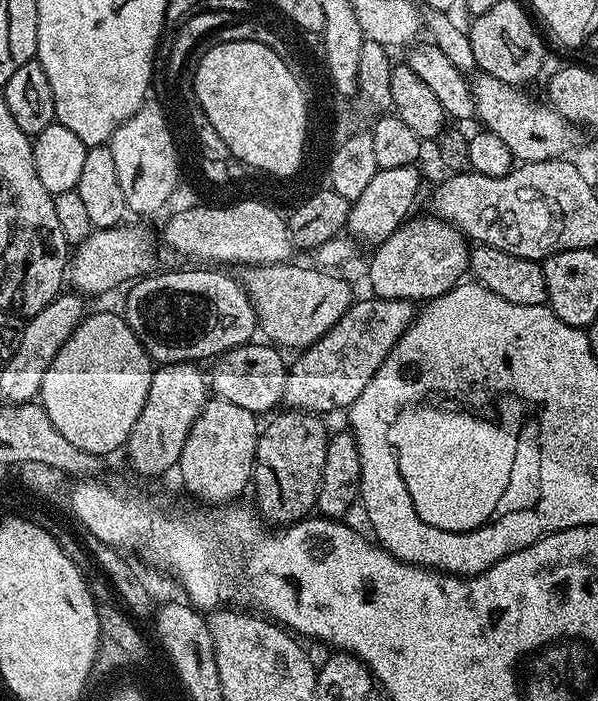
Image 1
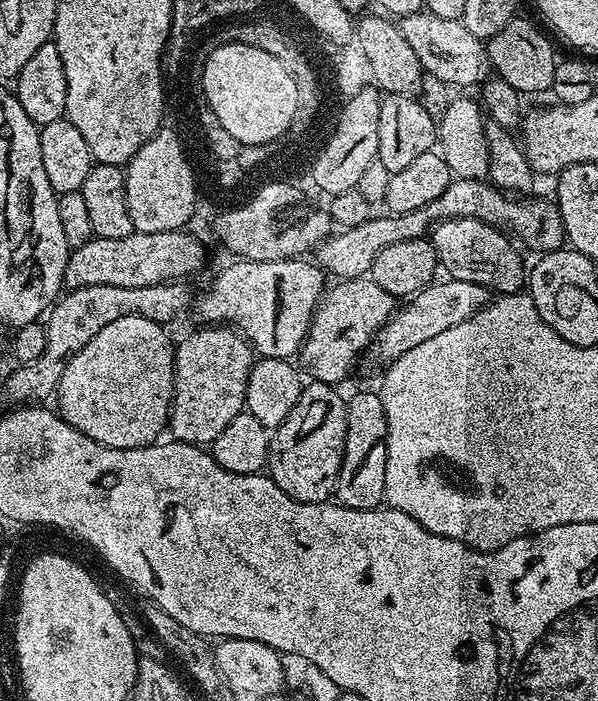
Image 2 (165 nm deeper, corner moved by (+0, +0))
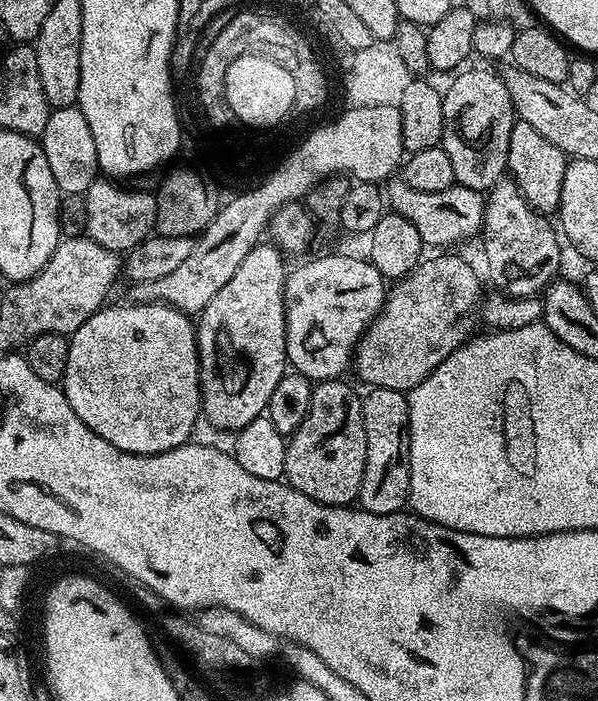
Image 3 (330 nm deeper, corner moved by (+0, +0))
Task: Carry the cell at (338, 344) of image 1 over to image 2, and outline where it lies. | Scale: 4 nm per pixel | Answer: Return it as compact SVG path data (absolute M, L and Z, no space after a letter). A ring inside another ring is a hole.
M440 278L425 286L407 302L401 303L395 313L376 332L371 344L366 349L367 359L372 359L379 366L392 364L406 350L414 350L414 346L422 346L430 338L442 334L442 330L450 330L450 326L458 326L458 322L466 322L478 310L482 310L490 302L490 293L486 286L478 286L478 282L462 282L451 278Z

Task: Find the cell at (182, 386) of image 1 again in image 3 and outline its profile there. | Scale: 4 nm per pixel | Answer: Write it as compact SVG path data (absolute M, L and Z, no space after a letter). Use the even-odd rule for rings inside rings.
M271 242L257 244L254 250L250 250L250 254L246 254L242 266L238 266L238 270L234 270L230 282L226 282L226 286L222 286L222 290L218 290L218 294L214 294L214 298L210 298L210 302L206 302L206 306L198 313L198 319L195 321L196 345L200 355L200 406L202 416L205 421L208 419L214 427L221 428L222 431L229 432L229 434L239 432L241 428L244 428L250 422L254 422L254 418L265 415L270 402L270 394L274 394L274 389L278 387L278 382L282 382L286 371L288 355L286 354L286 318L284 317L284 282L286 279L284 259L286 259L285 253L275 244Z

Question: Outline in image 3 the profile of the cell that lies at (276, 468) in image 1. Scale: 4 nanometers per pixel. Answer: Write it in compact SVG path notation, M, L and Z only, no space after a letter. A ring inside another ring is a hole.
M343 379L322 380L312 389L310 410L298 426L298 430L287 437L286 462L283 479L297 488L306 498L323 504L348 506L359 497L362 486L362 470L366 470L366 426L362 418L361 397Z

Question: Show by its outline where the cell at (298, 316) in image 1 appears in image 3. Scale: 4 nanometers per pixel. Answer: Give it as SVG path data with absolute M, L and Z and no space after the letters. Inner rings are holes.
M436 256L433 260L421 259L416 269L395 281L387 289L384 305L376 319L364 331L354 353L354 372L365 380L365 385L407 394L428 377L454 350L462 347L478 332L478 313L482 308L480 276L460 256Z

